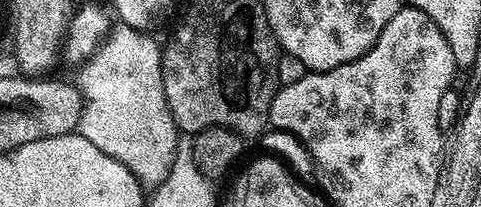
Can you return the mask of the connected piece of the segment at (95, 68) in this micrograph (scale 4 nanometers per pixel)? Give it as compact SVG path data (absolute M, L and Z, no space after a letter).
M119 26L108 35L95 55L78 69L80 72L77 84L84 99L83 113L77 129L78 135L93 142L93 146L109 154L109 158L124 164L144 186L158 186L167 177L175 157L175 146L179 140L175 120L171 117L165 98L162 65L163 53L160 41L155 41L146 31Z

